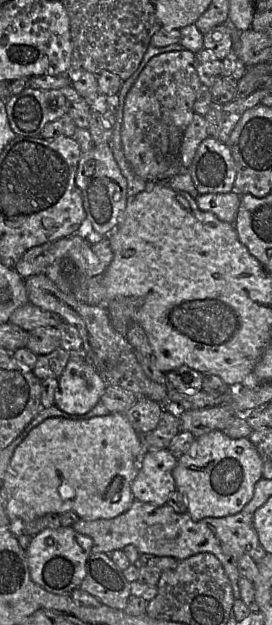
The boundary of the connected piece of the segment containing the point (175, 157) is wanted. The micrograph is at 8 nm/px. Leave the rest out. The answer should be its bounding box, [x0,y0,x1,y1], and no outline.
[122,49,202,182]

